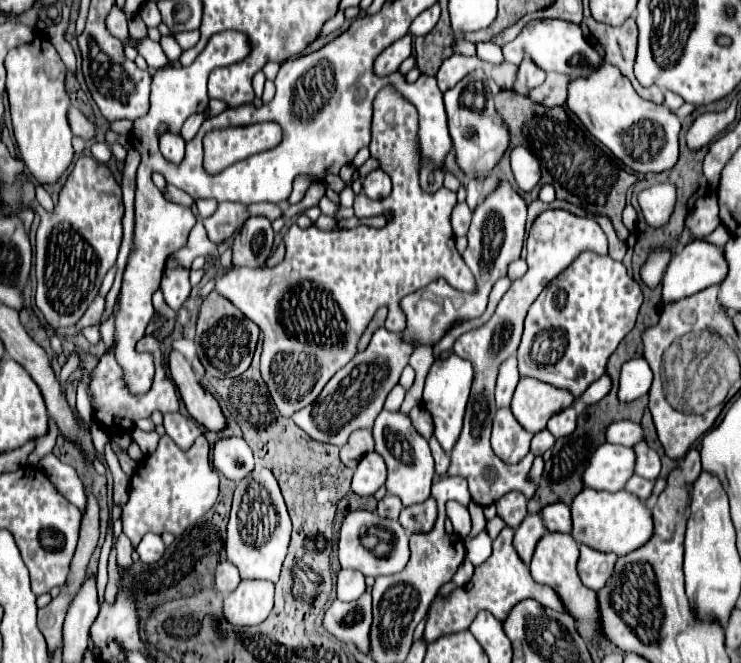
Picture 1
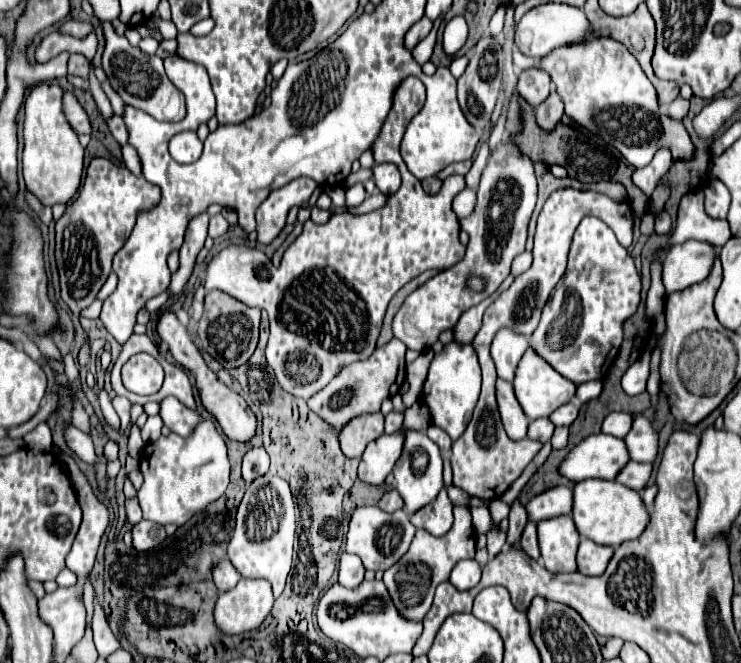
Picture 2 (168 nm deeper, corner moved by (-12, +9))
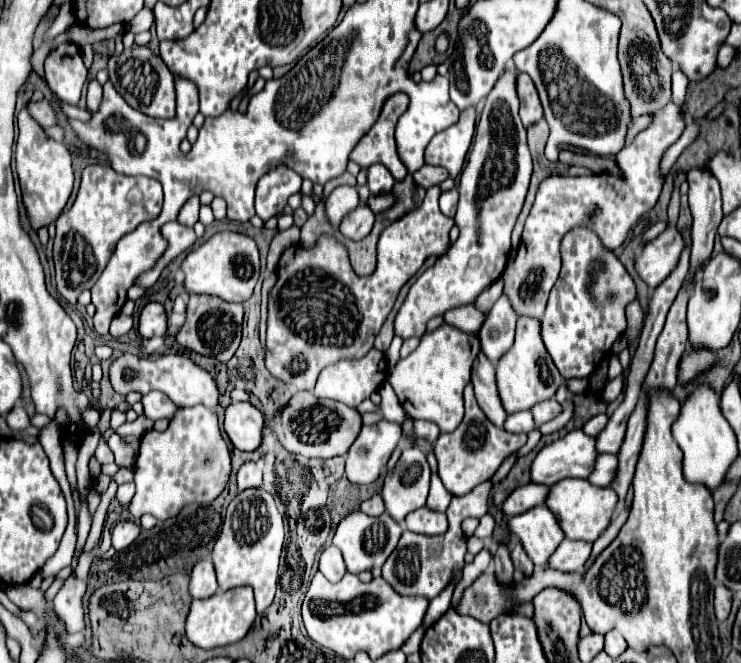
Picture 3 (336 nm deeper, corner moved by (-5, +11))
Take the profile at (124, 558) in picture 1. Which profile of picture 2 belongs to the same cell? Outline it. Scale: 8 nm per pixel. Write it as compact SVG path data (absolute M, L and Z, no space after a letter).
M126 500L126 514L128 514L128 522L130 526L136 526L142 520L142 510L138 506L138 500Z

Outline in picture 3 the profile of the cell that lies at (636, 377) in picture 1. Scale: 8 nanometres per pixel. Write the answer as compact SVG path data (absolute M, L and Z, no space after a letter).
M623 376L607 382L607 384L605 384L605 390L601 392L601 400L605 400L607 404L613 402L613 400L621 394L621 388L623 388Z

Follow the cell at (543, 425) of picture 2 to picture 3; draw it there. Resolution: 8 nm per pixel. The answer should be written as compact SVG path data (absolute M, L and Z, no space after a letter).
M523 410L523 412L509 414L507 420L505 420L505 424L503 424L503 428L507 432L531 432L537 426L533 424L533 416L529 416L529 412Z

